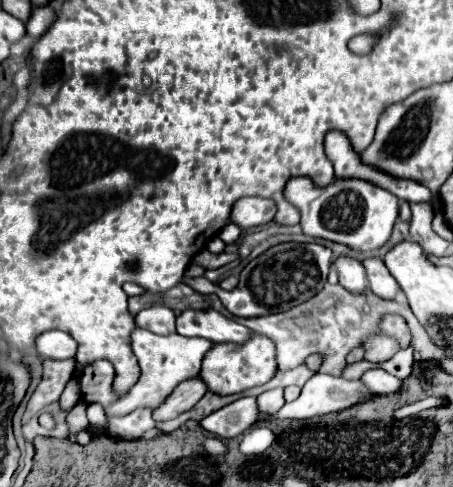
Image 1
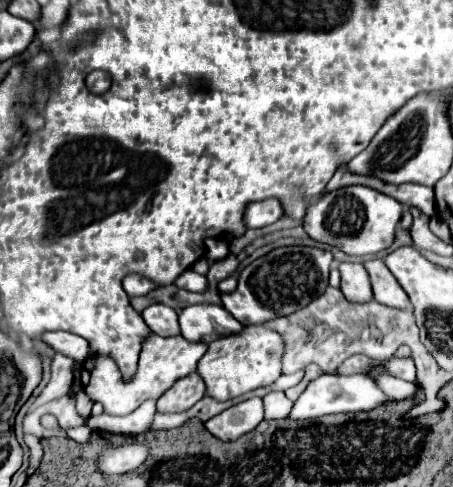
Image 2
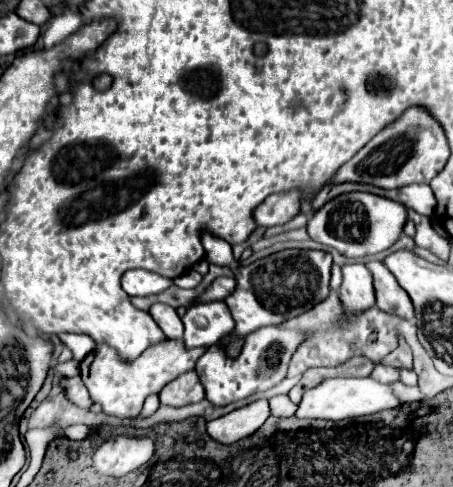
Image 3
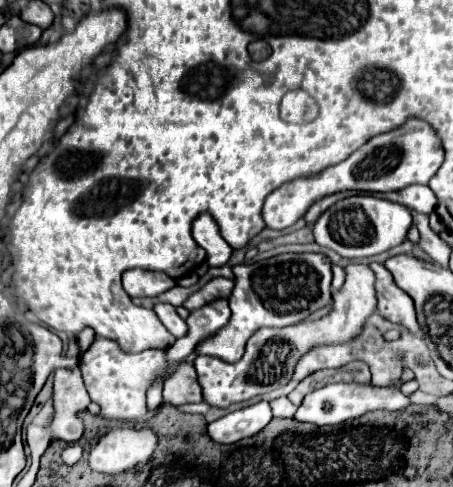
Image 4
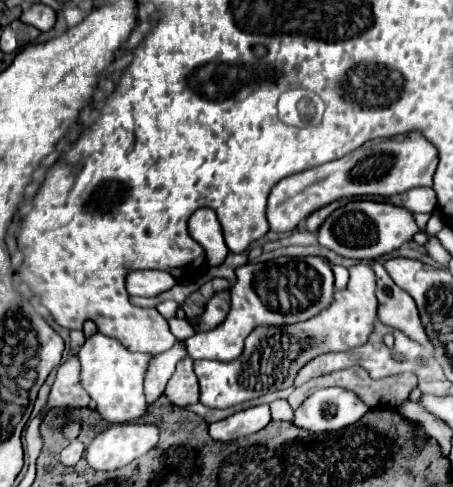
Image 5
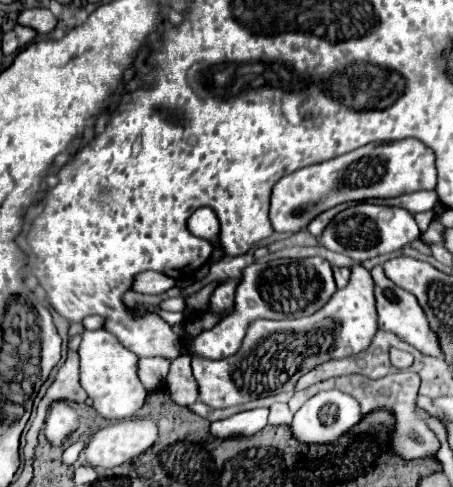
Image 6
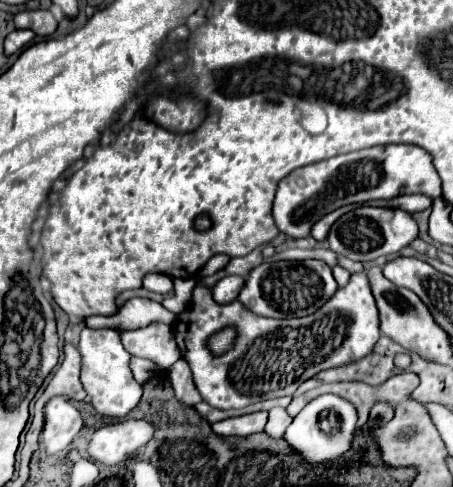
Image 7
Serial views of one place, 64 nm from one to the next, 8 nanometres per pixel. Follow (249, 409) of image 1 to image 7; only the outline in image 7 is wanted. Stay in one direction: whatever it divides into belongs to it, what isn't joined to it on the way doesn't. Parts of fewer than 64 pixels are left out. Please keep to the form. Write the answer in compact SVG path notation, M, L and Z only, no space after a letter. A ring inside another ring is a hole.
M252 412L244 416L226 418L212 424L212 430L218 436L250 436L256 432L262 432L268 420L268 412Z

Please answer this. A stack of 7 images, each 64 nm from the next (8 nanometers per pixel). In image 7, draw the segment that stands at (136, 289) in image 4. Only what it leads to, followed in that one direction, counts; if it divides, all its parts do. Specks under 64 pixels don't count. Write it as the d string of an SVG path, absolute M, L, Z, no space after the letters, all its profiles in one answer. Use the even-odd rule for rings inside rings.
M146 274L142 280L142 288L158 294L168 294L174 288L174 284L172 278L166 274Z

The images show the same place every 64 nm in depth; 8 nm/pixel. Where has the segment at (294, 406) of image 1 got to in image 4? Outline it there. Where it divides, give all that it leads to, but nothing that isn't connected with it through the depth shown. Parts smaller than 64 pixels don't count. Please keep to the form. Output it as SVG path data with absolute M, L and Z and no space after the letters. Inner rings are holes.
M334 382L334 384L326 384L324 388L318 388L310 394L304 396L298 412L296 412L296 420L300 422L312 422L312 424L340 424L352 418L358 418L366 412L374 412L374 410L402 410L410 404L410 400L396 388L392 386L376 386L376 384L360 384L360 382Z

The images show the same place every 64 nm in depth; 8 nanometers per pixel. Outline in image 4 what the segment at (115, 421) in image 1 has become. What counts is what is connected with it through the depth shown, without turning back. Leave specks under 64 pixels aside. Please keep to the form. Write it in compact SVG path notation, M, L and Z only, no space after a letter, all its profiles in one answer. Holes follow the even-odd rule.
M156 382L148 390L148 410L156 410L162 404L162 382Z

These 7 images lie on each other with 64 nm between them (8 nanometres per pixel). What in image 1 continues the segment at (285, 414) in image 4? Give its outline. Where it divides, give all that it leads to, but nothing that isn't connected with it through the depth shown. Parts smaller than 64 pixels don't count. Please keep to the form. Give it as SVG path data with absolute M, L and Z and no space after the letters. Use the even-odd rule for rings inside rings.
M274 388L274 390L266 390L258 396L258 408L262 412L276 412L280 406L284 404L284 396L282 396L282 388Z

